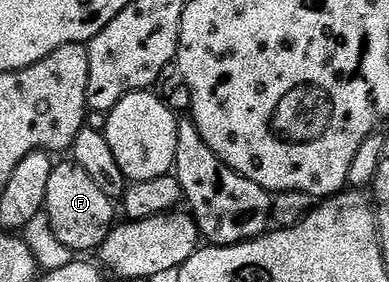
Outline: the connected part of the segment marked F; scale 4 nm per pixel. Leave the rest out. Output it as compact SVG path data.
M65 159L61 165L60 162L53 164L50 184L46 187L44 212L48 214L50 227L54 227L54 235L58 235L66 247L80 255L87 254L84 253L87 249L99 250L117 220L112 205L113 198L99 189L98 183L94 183L94 179L90 179L90 175L86 175L86 171L82 171L82 167L75 161Z

